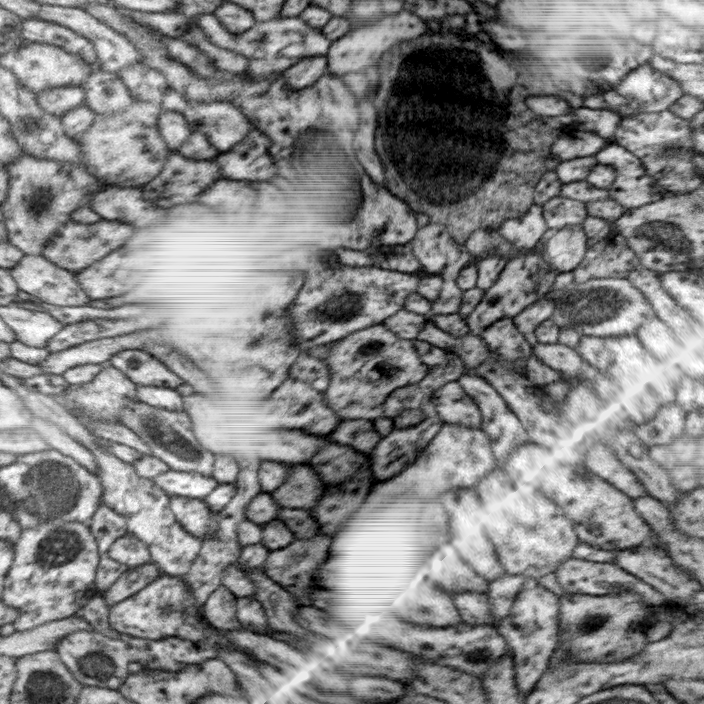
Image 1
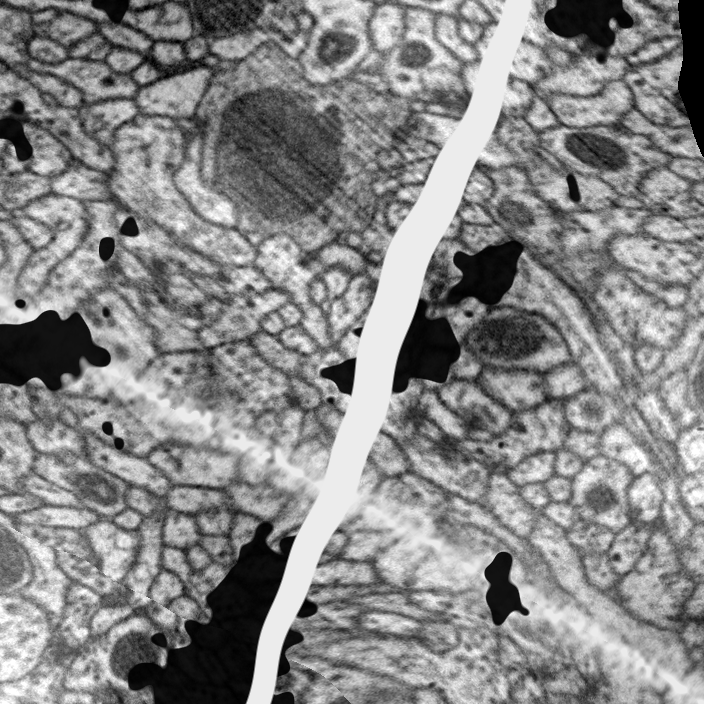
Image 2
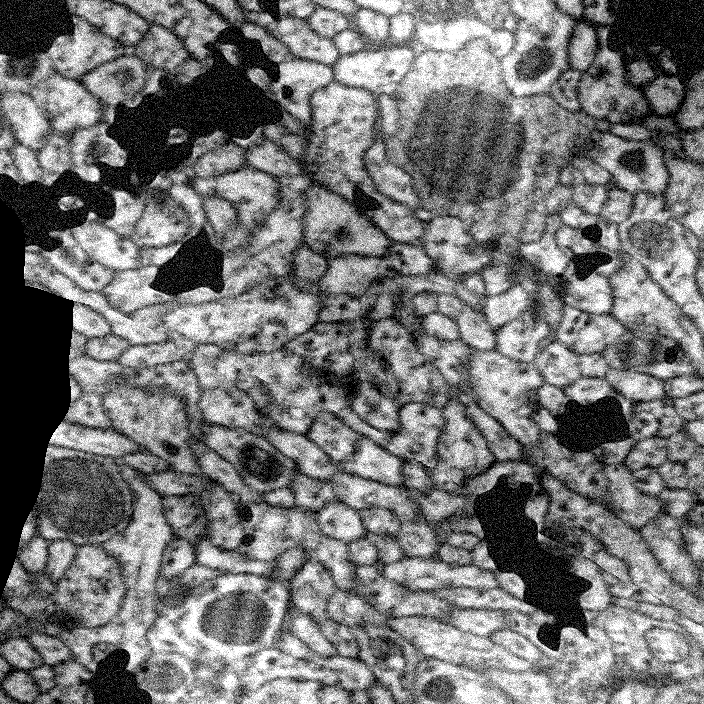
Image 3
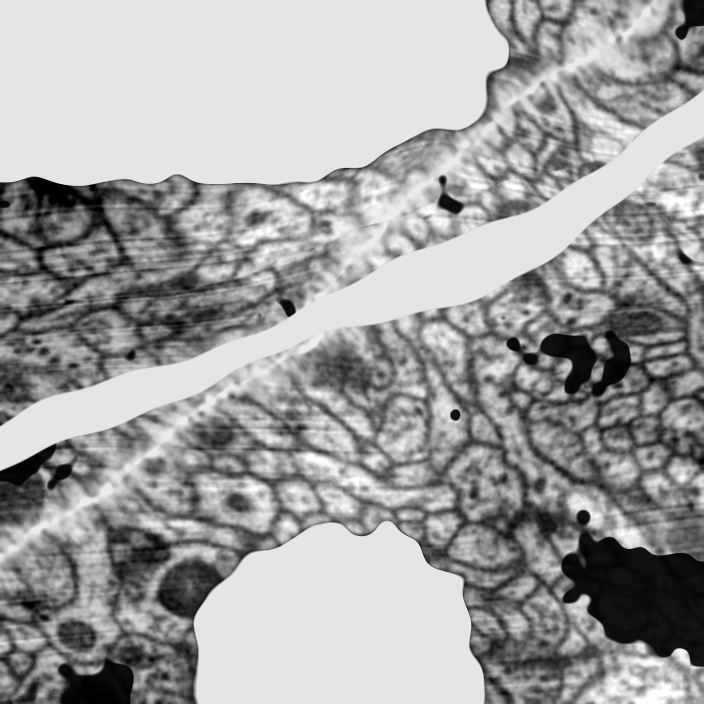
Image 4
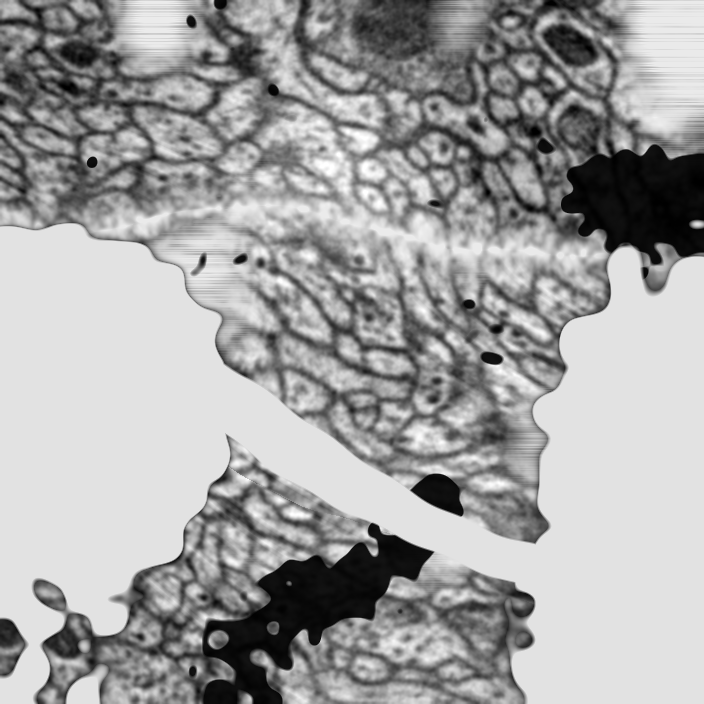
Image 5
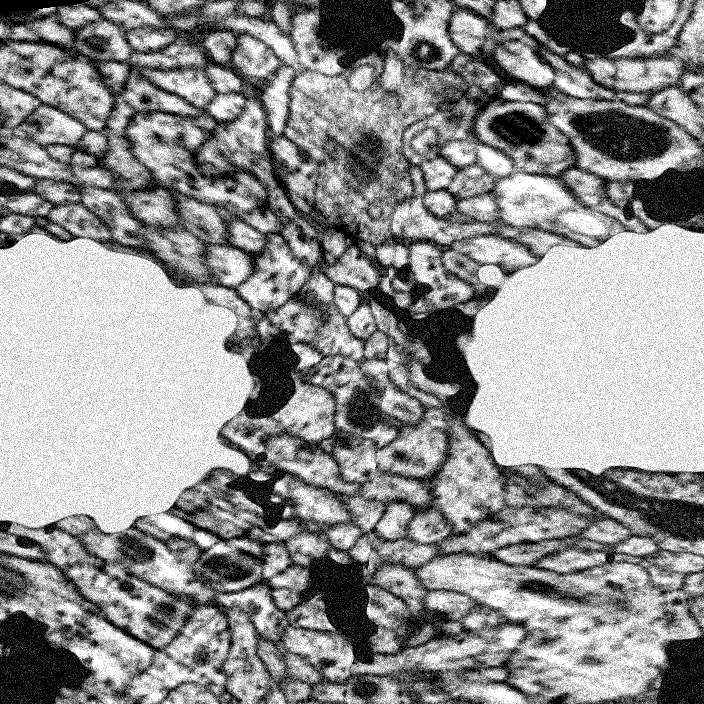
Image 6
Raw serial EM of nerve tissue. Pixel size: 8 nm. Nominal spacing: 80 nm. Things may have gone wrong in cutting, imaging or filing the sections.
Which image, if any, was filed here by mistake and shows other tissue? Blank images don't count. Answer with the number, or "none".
none

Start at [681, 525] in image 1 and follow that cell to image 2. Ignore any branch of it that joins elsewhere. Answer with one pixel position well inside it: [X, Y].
[588, 538]

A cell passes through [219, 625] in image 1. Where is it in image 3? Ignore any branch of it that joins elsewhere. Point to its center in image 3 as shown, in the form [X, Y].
[304, 628]

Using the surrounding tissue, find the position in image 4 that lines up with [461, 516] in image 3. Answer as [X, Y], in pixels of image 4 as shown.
[408, 491]

